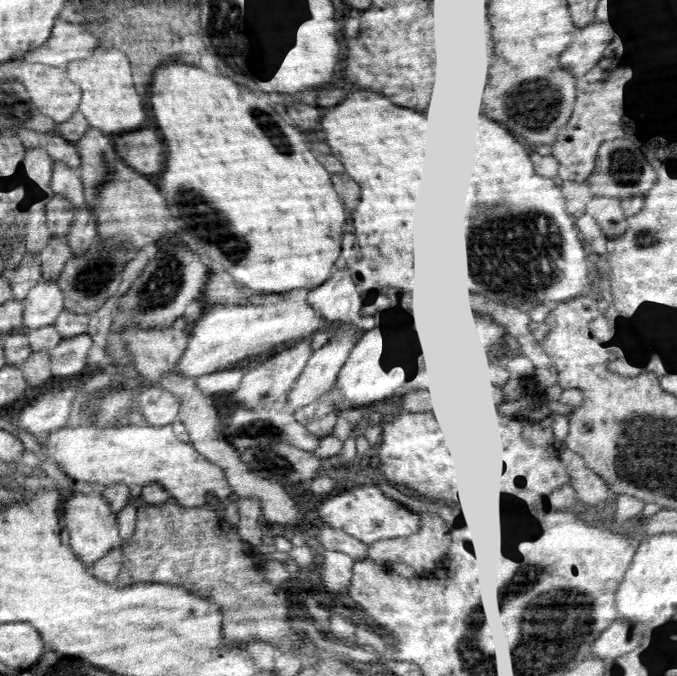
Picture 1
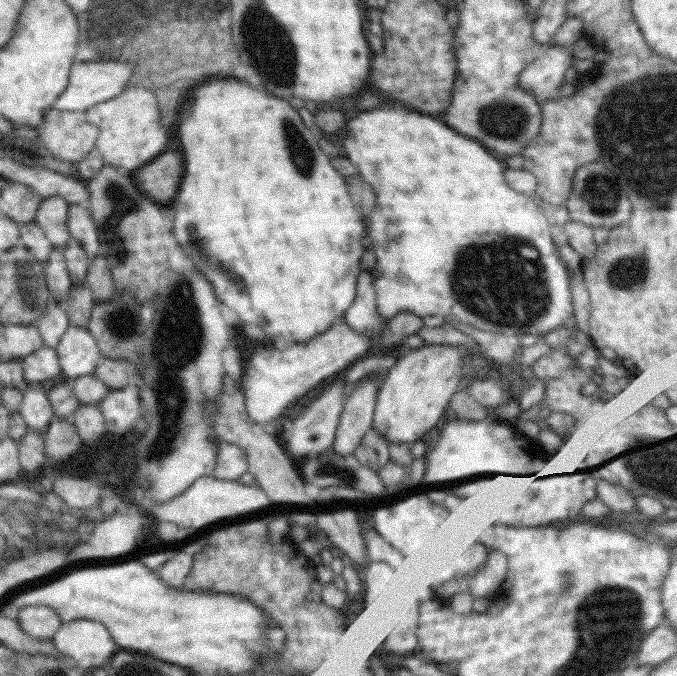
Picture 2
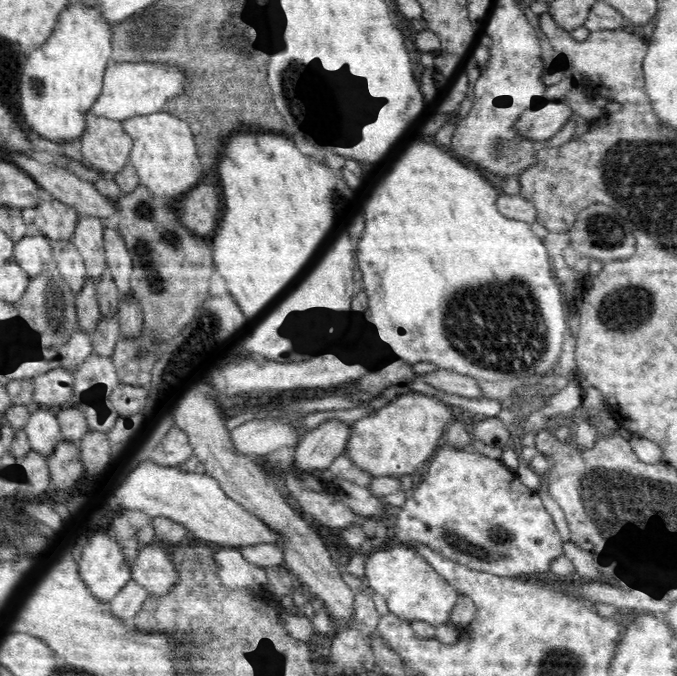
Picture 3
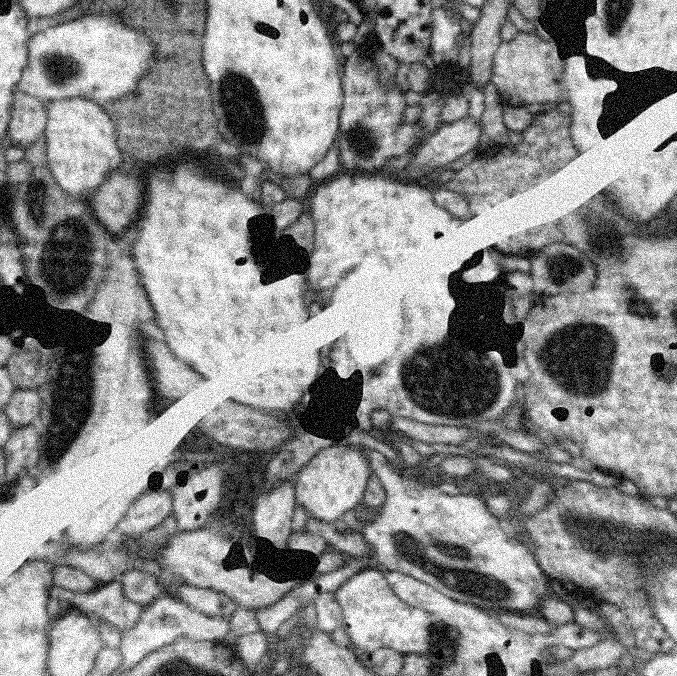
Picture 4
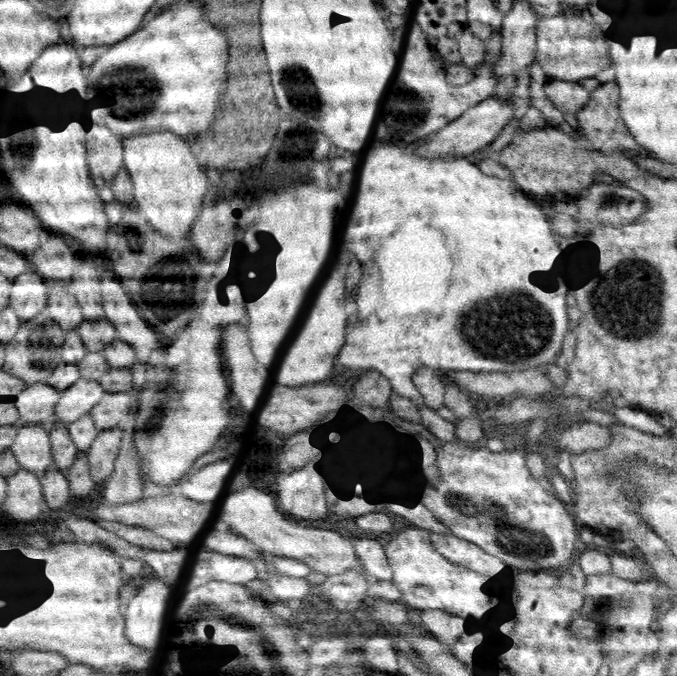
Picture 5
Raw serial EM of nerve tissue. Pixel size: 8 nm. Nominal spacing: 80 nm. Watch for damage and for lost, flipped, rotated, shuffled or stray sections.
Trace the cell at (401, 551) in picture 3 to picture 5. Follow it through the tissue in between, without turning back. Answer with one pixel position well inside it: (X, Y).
(429, 580)

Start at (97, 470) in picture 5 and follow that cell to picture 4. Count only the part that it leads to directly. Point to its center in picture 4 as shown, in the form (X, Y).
(17, 452)

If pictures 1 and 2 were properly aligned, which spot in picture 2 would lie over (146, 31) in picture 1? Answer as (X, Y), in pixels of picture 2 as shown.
(169, 49)

